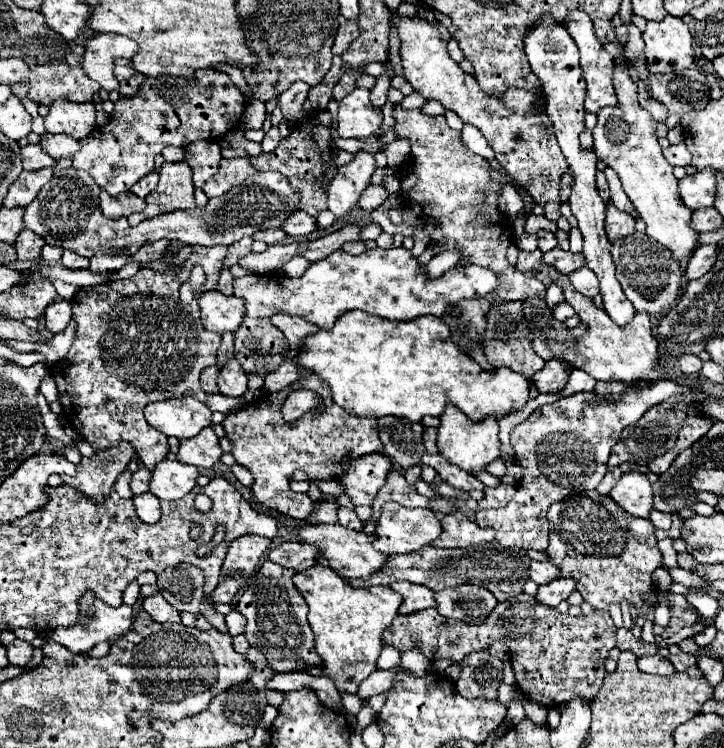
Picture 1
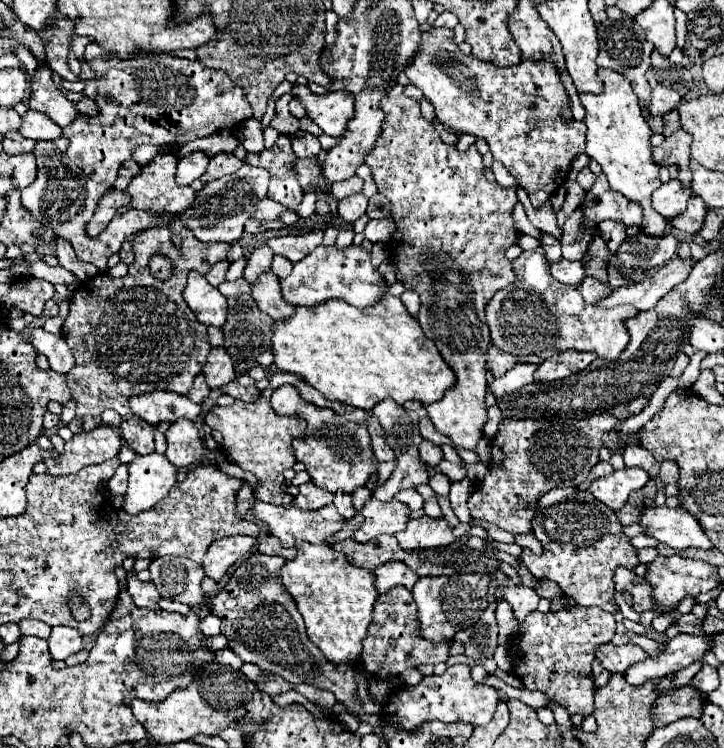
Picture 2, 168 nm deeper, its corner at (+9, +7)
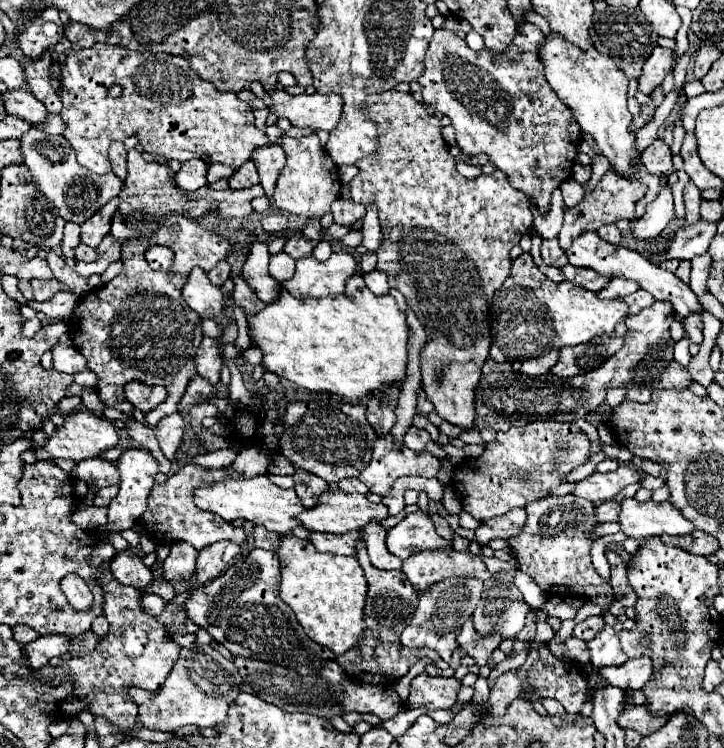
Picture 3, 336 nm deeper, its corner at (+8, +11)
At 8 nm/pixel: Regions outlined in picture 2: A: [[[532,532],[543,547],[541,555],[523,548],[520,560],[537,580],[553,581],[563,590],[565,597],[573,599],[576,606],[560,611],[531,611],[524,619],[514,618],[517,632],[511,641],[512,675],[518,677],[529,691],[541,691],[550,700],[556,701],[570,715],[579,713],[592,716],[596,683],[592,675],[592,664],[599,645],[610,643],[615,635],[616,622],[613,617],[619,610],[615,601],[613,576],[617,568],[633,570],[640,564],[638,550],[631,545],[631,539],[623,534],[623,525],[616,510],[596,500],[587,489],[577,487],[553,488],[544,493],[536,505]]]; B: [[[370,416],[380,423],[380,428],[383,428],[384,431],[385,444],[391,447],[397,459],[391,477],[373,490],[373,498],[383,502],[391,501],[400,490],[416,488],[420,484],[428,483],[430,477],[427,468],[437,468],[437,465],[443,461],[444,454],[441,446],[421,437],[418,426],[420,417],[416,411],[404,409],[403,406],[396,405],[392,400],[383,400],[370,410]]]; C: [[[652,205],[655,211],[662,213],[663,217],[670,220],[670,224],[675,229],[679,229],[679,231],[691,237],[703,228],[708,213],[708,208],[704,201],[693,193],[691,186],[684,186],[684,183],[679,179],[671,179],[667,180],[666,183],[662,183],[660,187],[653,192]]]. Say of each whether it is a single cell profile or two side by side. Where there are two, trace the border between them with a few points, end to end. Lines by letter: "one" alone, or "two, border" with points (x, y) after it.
A: two, border (576, 605), (596, 605), (613, 613)
B: two, border (423, 439), (418, 447), (418, 454), (427, 467)
C: two, border (693, 193), (686, 204), (686, 208), (669, 219)

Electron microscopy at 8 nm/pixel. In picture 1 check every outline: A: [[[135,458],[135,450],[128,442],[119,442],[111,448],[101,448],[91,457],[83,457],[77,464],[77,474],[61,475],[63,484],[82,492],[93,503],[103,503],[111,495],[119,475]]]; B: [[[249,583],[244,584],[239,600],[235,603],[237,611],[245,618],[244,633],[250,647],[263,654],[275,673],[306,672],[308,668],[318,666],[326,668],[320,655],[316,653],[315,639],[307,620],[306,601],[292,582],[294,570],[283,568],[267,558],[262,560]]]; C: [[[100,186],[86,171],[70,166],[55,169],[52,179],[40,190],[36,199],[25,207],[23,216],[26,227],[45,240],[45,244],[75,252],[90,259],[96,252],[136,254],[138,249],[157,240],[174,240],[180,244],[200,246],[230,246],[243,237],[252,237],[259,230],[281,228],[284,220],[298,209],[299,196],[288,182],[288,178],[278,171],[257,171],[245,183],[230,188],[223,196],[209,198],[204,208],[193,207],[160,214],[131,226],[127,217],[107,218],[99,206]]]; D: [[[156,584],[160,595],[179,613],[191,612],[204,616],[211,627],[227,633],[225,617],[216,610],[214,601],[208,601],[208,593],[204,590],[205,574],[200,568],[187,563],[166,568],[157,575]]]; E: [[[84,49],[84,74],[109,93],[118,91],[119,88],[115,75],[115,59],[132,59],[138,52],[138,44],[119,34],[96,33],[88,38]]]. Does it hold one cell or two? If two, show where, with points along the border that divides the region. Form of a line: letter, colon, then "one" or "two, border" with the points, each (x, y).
A: one
B: one
C: one
D: one
E: one

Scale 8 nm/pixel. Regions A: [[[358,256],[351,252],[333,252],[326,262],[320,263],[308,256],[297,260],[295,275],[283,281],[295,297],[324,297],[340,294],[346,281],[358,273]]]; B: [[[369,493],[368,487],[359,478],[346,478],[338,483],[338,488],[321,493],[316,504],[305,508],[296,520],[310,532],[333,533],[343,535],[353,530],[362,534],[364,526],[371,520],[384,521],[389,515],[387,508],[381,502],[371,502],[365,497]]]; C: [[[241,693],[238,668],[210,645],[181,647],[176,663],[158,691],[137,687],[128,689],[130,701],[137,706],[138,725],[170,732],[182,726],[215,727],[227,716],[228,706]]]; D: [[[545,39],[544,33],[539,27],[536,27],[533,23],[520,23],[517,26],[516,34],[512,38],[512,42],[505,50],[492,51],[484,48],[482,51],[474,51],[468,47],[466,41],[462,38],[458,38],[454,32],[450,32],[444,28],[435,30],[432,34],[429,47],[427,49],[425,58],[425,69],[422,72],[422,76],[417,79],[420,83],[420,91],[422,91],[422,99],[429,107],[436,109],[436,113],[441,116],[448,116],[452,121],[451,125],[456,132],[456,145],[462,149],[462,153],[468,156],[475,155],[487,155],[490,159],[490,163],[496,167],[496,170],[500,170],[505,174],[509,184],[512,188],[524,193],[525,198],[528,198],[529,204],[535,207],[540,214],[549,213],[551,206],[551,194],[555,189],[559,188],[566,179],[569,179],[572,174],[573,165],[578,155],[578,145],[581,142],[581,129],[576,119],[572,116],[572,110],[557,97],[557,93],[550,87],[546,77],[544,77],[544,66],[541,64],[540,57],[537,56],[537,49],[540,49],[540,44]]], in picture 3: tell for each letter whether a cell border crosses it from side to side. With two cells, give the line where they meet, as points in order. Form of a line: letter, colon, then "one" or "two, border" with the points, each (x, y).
A: one
B: two, border (338, 488), (346, 492), (357, 492), (364, 495)
C: one
D: one

